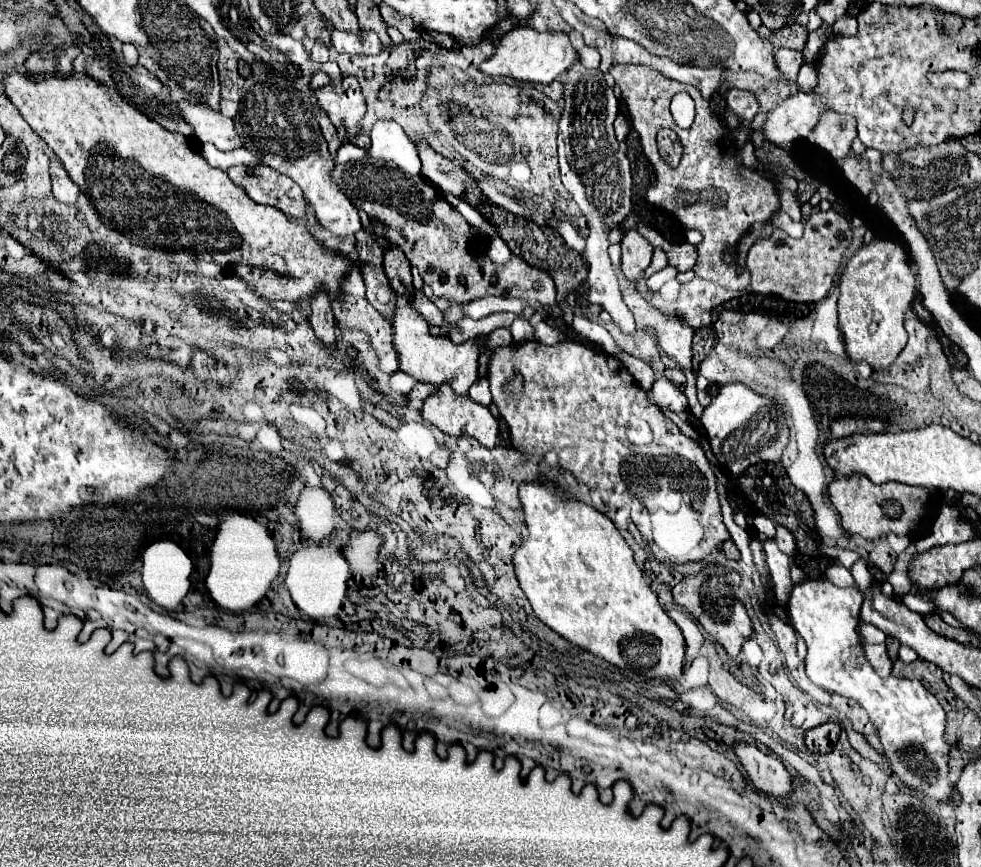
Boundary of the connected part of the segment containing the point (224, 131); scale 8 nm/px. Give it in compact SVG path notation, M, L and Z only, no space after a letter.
M180 100L178 106L182 118L196 130L196 138L200 142L210 142L224 152L244 146L236 132L234 118L228 118L206 104L194 104L190 100Z

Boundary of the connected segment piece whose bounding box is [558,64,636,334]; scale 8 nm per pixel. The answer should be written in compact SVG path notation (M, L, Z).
M574 64L566 72L564 98L562 98L562 116L558 120L558 162L562 184L574 196L582 214L588 220L590 236L586 238L584 258L590 266L590 302L600 304L610 312L612 322L622 328L626 334L636 330L634 316L622 300L618 280L614 276L610 258L608 258L608 234L618 226L632 210L632 174L626 154L620 152L618 140L614 136L614 120L618 114L618 100L612 88L606 84L600 70L588 70L582 64Z

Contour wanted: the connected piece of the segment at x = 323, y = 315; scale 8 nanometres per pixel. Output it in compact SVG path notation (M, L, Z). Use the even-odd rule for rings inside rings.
M320 290L312 296L310 302L312 308L312 316L310 316L310 324L316 332L316 336L326 344L326 346L334 346L336 342L336 334L334 334L334 316L332 316L332 306L330 306L330 296L328 292Z

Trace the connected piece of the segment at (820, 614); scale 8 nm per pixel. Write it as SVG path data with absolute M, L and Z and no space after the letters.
M804 580L794 586L788 600L788 616L806 642L806 676L846 698L854 698L868 712L870 722L878 730L884 756L892 772L916 794L926 794L936 802L960 804L960 796L948 778L950 744L946 744L944 728L946 716L938 700L920 684L910 678L880 678L864 656L864 646L858 636L862 592L858 588L840 588L822 580Z

